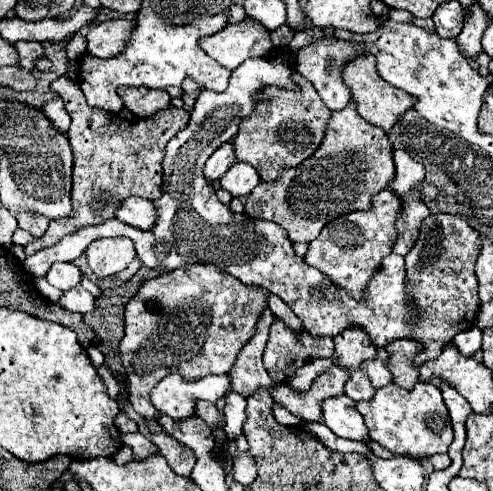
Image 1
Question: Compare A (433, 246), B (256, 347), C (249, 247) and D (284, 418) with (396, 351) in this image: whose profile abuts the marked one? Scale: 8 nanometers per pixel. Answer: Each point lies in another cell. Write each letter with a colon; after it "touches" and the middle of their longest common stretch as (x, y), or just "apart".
A: touches (418, 353)
B: apart
C: touches (397, 339)
D: apart

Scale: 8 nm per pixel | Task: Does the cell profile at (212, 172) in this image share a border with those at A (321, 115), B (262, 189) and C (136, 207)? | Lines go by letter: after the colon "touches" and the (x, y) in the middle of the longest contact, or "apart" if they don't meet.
A: touches (234, 151)
B: apart
C: apart

